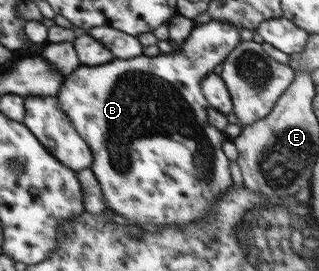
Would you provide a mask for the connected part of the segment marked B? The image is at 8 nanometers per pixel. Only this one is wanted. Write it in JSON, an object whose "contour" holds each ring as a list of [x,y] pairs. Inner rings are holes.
{"contour":[[[208,19],[207,23],[194,26],[191,34],[187,36],[183,44],[179,47],[175,46],[175,50],[172,53],[160,53],[151,58],[149,56],[139,56],[139,58],[129,58],[129,60],[111,60],[107,64],[91,66],[91,68],[89,66],[81,66],[73,74],[68,74],[65,77],[65,80],[62,82],[63,86],[56,97],[61,98],[60,106],[65,106],[64,113],[69,114],[69,118],[73,118],[73,126],[76,127],[81,138],[84,138],[85,142],[89,142],[89,146],[93,146],[92,154],[95,156],[95,160],[92,162],[90,169],[95,173],[96,179],[99,181],[109,213],[121,214],[133,224],[156,224],[159,227],[173,226],[174,229],[177,229],[175,226],[184,226],[184,224],[190,224],[190,222],[206,218],[210,214],[212,206],[220,198],[220,194],[232,186],[233,180],[231,179],[231,171],[229,171],[230,161],[227,159],[227,155],[223,153],[223,149],[221,149],[221,145],[227,140],[227,136],[215,126],[211,126],[211,123],[208,121],[206,110],[210,104],[203,92],[201,92],[201,83],[202,79],[209,72],[213,72],[213,68],[217,64],[221,64],[231,54],[231,51],[236,46],[239,46],[239,43],[242,41],[240,31],[239,26],[235,26],[228,20]]]}

